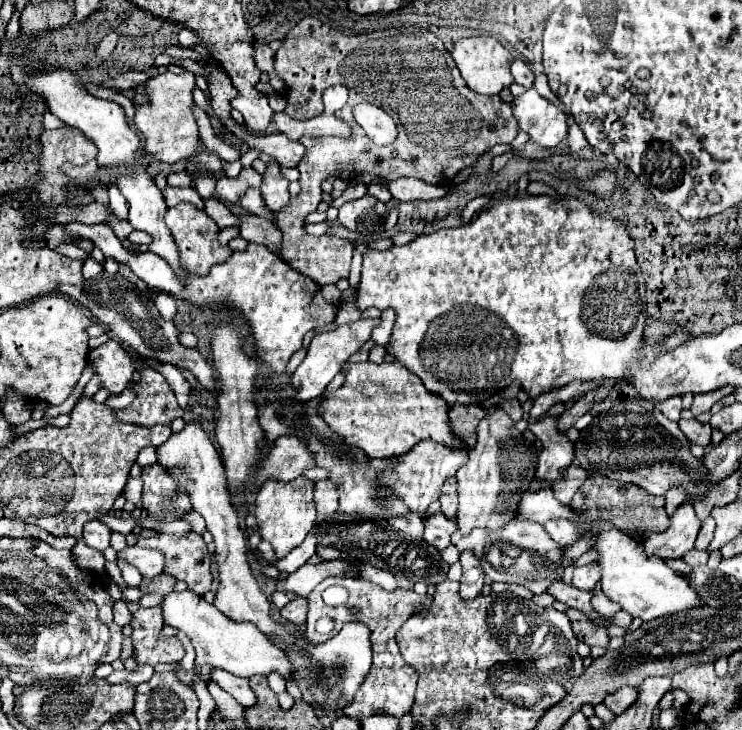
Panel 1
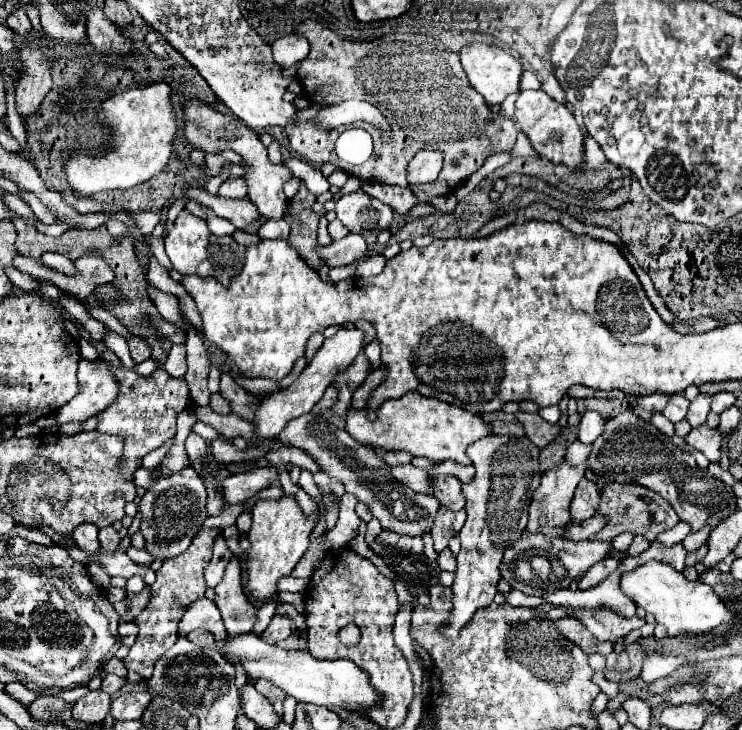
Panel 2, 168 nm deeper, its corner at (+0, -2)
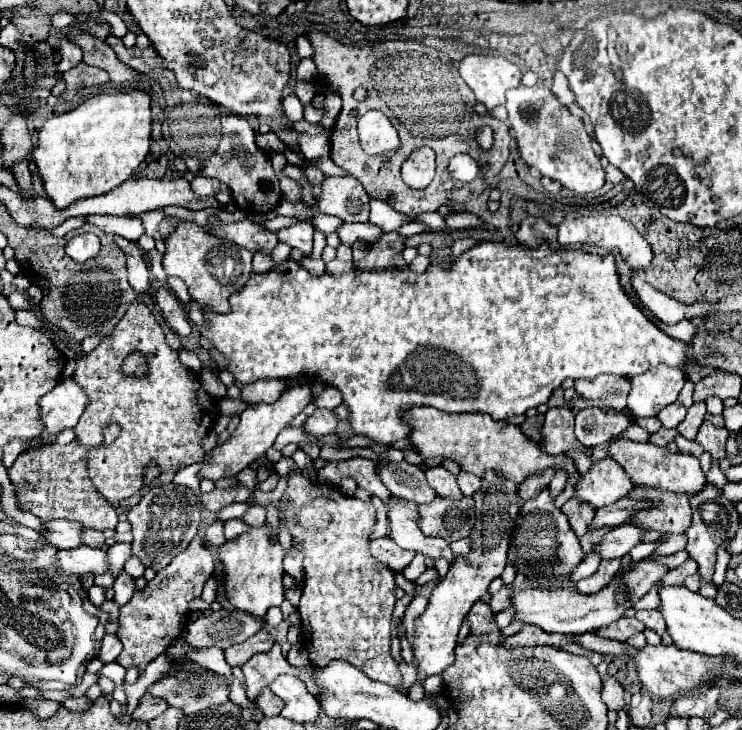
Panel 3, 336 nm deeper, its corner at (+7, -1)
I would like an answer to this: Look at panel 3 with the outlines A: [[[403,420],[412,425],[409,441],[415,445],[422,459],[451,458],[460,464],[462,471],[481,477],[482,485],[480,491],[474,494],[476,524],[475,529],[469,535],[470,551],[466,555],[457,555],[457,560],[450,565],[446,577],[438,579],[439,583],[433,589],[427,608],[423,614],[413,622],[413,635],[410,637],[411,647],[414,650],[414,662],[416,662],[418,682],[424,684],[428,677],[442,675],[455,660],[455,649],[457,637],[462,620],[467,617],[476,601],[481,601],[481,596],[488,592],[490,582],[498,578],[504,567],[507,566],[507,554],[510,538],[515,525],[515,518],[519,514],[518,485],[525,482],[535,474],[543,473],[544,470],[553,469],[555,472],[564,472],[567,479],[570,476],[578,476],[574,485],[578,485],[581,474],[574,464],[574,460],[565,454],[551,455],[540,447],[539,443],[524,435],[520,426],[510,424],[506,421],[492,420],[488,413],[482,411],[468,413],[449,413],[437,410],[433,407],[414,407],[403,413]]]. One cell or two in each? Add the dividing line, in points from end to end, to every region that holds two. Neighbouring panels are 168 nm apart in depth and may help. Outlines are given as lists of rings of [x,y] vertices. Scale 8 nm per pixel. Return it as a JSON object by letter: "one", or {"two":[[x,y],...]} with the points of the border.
{"A":{"two":[[482,477],[488,470],[492,470],[506,480],[510,480],[517,487]]}}

